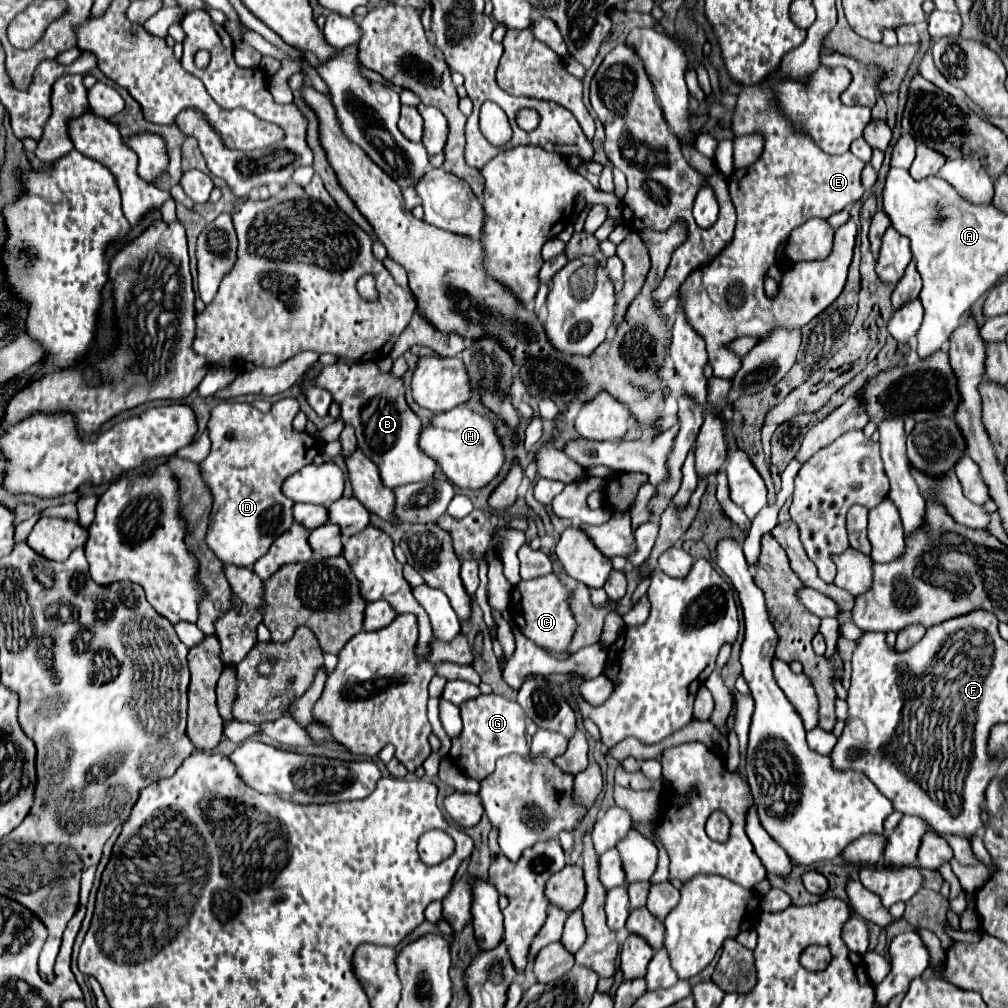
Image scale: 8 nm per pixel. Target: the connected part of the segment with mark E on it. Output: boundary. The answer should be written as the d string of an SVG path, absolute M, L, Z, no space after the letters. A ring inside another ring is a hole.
M769 86L741 90L731 130L735 138L749 134L763 136L763 154L751 166L735 170L729 178L729 192L737 210L737 228L731 244L723 248L711 264L691 272L693 284L689 274L677 290L689 326L699 332L707 344L713 368L739 366L739 356L725 348L729 340L741 336L765 340L775 328L799 330L839 296L853 258L857 224L849 220L839 226L833 236L833 228L821 218L843 210L865 192L859 180L865 164L851 152L843 156L823 154L809 136L795 134L779 114ZM783 240L787 240L785 256L791 268L781 274L777 296L769 298L763 290L763 274L767 274L767 266L775 262L775 250Z

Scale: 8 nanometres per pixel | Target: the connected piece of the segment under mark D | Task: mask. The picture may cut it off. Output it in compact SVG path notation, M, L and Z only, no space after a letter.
M293 398L277 400L265 414L237 402L219 402L211 412L209 436L213 446L199 468L213 496L205 544L223 564L253 566L293 524L293 502L279 488L287 476L311 464L319 453L313 436L293 432L291 420L297 412L299 402Z

